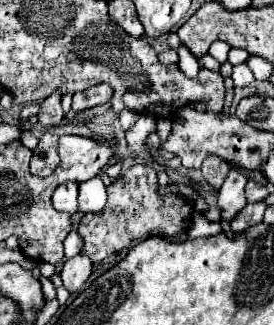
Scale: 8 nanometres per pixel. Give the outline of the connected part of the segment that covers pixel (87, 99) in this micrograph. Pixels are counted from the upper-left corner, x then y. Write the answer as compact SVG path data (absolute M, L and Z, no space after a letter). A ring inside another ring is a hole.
M100 83L98 87L90 87L90 89L82 91L82 93L74 93L72 109L74 111L84 111L84 109L90 109L90 107L96 107L96 105L102 105L102 103L108 103L112 93L114 91L110 91L110 85L108 83Z

